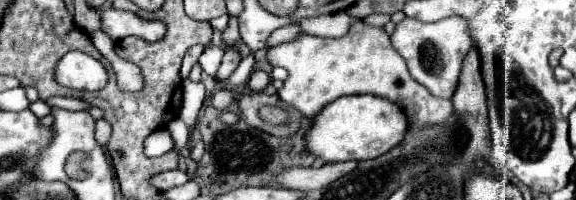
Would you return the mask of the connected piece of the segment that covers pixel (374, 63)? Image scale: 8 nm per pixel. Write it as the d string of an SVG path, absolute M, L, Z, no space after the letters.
M355 22L343 38L319 38L303 34L301 38L269 48L269 62L289 72L283 88L277 92L279 98L301 110L307 118L313 118L329 102L349 94L375 94L391 102L397 102L411 124L443 124L453 114L453 104L447 98L433 96L425 86L415 82L407 70L401 54L391 46L389 34L383 28Z

